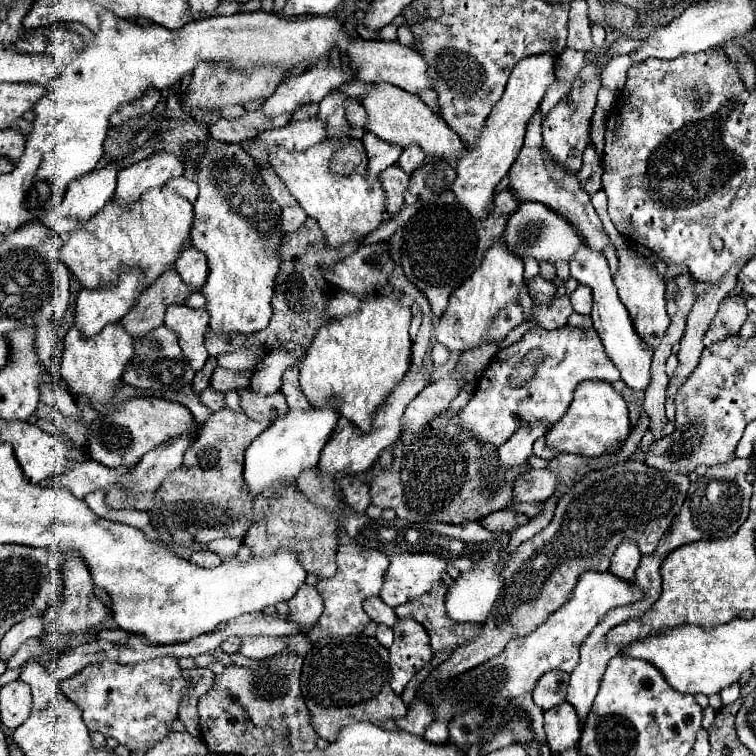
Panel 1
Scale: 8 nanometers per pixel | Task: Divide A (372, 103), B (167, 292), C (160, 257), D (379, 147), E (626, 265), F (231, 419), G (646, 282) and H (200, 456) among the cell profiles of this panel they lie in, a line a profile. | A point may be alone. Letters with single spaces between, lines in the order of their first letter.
A
B
C
D
E G
F H

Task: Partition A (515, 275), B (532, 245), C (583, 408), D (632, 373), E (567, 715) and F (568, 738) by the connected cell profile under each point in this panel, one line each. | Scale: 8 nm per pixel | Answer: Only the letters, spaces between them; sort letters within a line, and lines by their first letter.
A
B
C
D
E F

